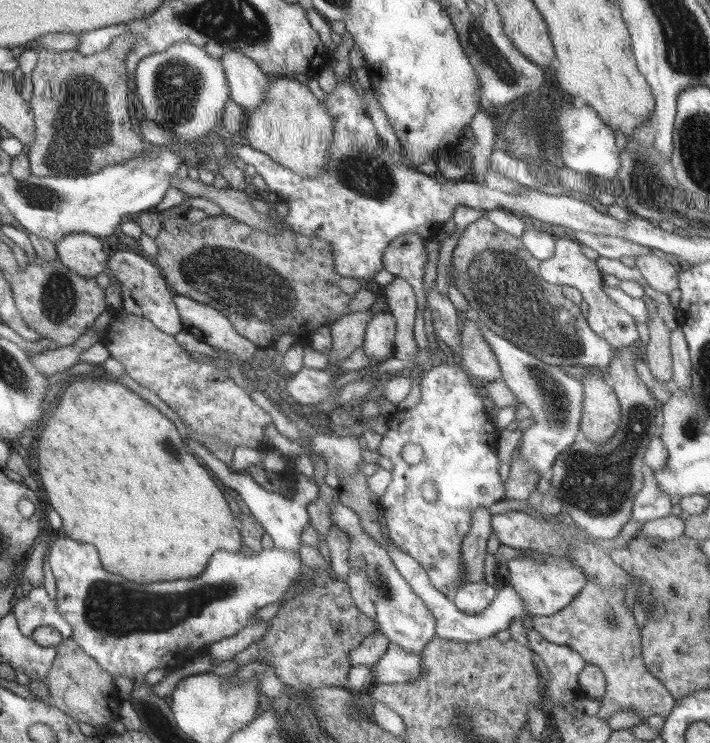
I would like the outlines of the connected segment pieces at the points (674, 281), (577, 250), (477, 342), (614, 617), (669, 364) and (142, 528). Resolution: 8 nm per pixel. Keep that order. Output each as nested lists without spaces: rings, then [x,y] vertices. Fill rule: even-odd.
[[[650,253],[635,258],[634,267],[657,292],[670,296],[672,290],[679,288],[681,268],[675,262],[662,260],[659,256]]]
[[[557,234],[555,240],[555,252],[552,258],[540,262],[543,280],[551,284],[570,286],[576,288],[582,295],[582,298],[589,306],[588,320],[591,322],[592,329],[598,333],[604,340],[614,348],[638,346],[638,330],[636,322],[631,314],[628,314],[622,307],[618,306],[608,294],[604,293],[604,280],[602,280],[602,270],[595,260],[590,260],[582,254],[582,246],[578,241],[569,238],[566,234]]]
[[[466,320],[461,332],[461,355],[457,359],[478,384],[503,378],[502,366],[494,354],[483,330],[474,320]]]
[[[587,579],[586,586],[580,591],[580,594],[576,595],[570,606],[564,607],[562,611],[550,616],[532,617],[532,628],[554,644],[577,650],[587,664],[595,664],[606,673],[607,693],[601,699],[601,708],[596,714],[598,718],[607,722],[616,712],[623,712],[623,710],[634,710],[643,718],[652,715],[665,718],[671,715],[677,700],[672,697],[663,681],[646,670],[647,666],[644,666],[644,662],[642,662],[643,652],[640,652],[640,626],[636,624],[632,610],[628,610],[624,606],[624,598],[626,598],[625,592],[618,585],[600,587],[598,581]]]
[[[649,297],[645,300],[648,315],[650,315],[650,320],[648,320],[650,342],[643,349],[645,356],[642,359],[648,364],[655,378],[658,378],[658,382],[671,383],[674,362],[670,347],[671,330],[664,324],[662,317],[659,317],[656,300]]]
[[[86,376],[70,378],[70,386],[59,395],[58,404],[52,410],[52,415],[48,415],[47,422],[40,431],[34,432],[34,439],[37,442],[36,456],[38,456],[38,471],[36,477],[40,486],[43,488],[43,494],[48,499],[50,507],[56,510],[62,516],[62,527],[60,532],[66,537],[72,538],[81,543],[93,544],[99,549],[99,555],[102,557],[103,567],[108,572],[118,572],[118,575],[142,582],[142,584],[172,581],[178,579],[191,579],[203,574],[211,562],[212,555],[216,551],[225,550],[231,553],[238,553],[242,550],[242,539],[240,538],[241,530],[238,530],[238,522],[232,514],[233,510],[228,508],[228,502],[222,494],[222,490],[216,486],[212,476],[196,462],[186,444],[184,438],[180,436],[178,428],[168,420],[158,408],[154,408],[145,398],[140,398],[128,389],[121,380],[117,378],[92,379]]]

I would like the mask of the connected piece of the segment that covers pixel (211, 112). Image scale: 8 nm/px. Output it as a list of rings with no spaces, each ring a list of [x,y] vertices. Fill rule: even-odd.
[[[179,42],[166,48],[164,52],[159,52],[146,56],[139,63],[134,74],[133,86],[136,87],[142,106],[144,116],[148,120],[154,121],[161,127],[166,127],[176,143],[176,138],[180,142],[202,143],[210,128],[214,126],[216,120],[222,116],[222,108],[230,96],[228,92],[228,82],[226,82],[227,70],[218,57],[212,56],[204,48],[192,42]]]

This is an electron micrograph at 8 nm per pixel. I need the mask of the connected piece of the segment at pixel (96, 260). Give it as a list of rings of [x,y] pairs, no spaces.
[[[82,232],[64,236],[55,244],[55,250],[57,259],[79,276],[94,278],[106,270],[108,254],[102,248],[101,238],[96,236]]]

